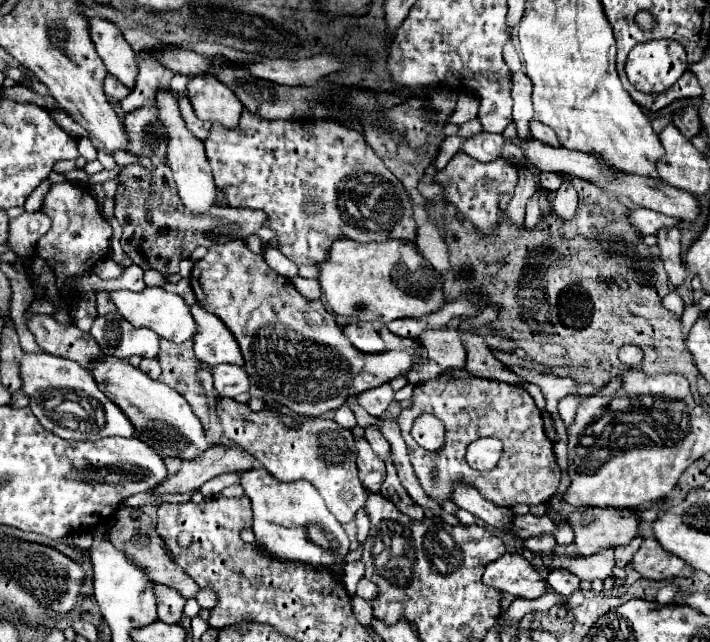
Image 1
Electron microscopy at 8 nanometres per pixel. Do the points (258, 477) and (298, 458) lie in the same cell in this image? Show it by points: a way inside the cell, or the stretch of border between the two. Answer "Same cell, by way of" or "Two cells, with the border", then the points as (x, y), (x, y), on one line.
Two cells, with the border (256, 464), (267, 468), (268, 472), (276, 480), (280, 480), (280, 482), (310, 482), (325, 500), (326, 508), (328, 508), (340, 524), (343, 524)

